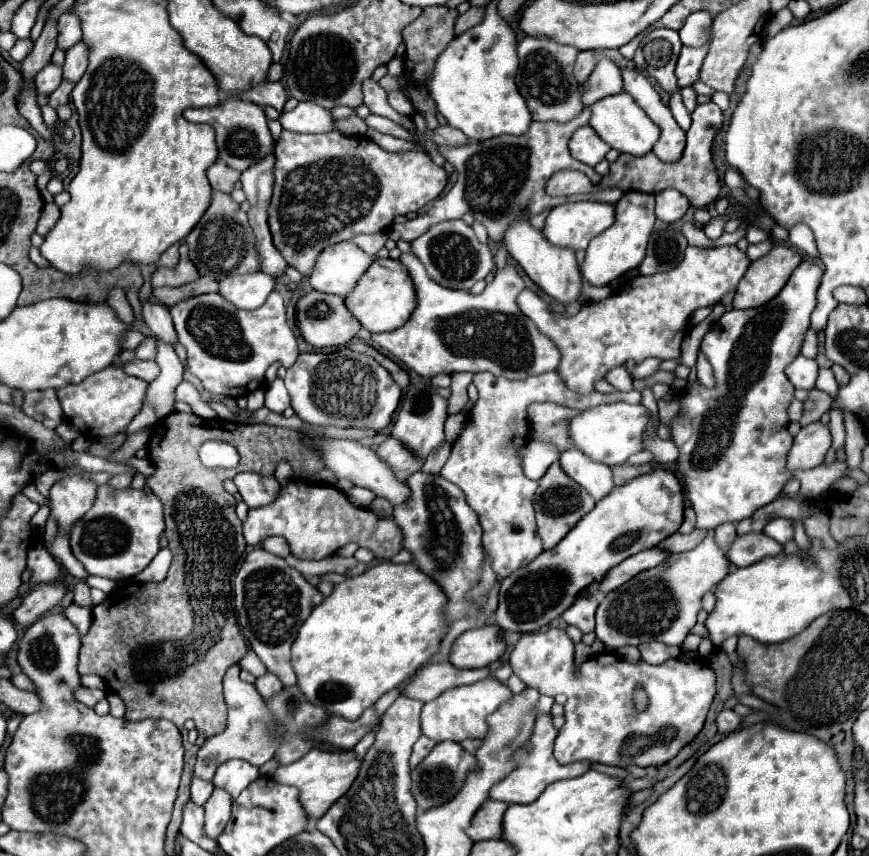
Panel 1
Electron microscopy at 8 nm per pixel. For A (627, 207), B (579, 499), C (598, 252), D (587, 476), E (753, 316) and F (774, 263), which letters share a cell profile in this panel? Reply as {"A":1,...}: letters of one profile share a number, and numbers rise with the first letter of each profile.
{"A":1,"B":2,"C":1,"D":3,"E":4,"F":5}

